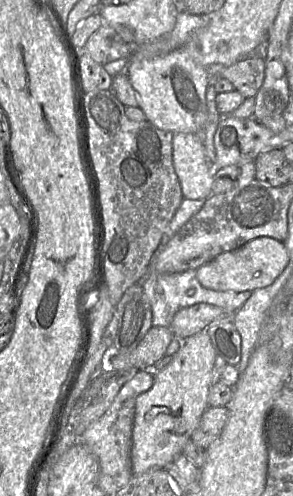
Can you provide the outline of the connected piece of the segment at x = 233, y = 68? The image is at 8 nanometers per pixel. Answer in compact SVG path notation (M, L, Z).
M250 56L223 68L220 77L229 80L245 98L255 97L264 82L265 64L265 58Z

